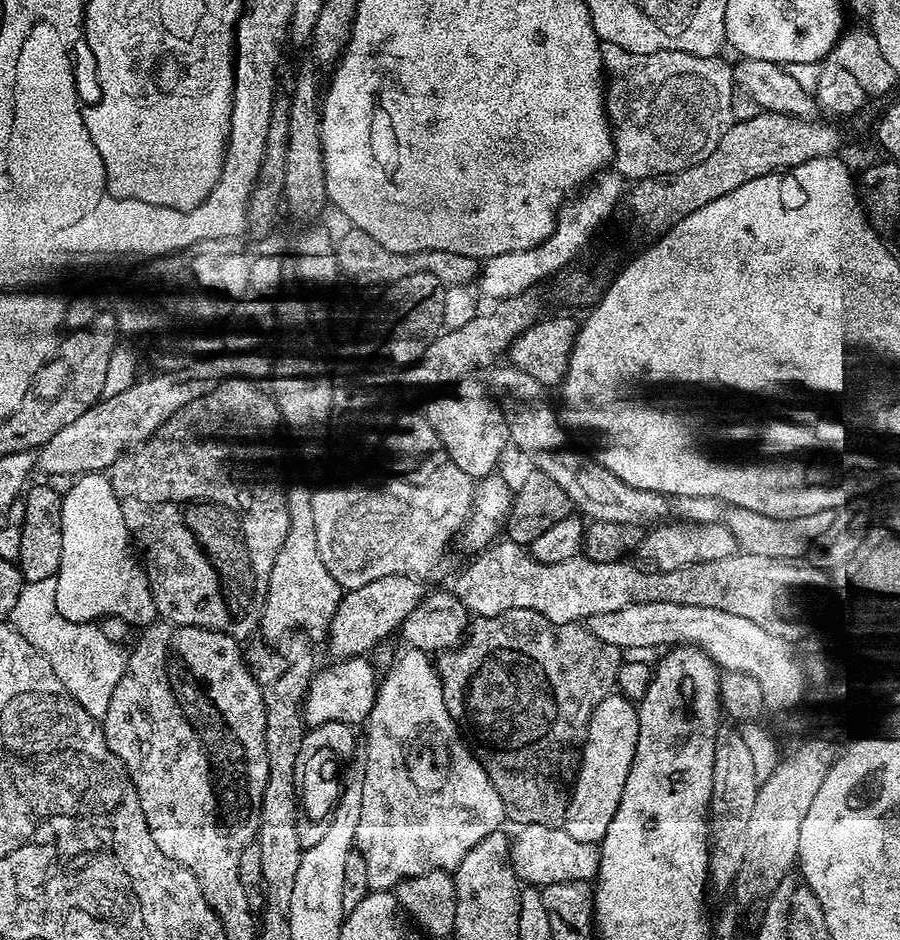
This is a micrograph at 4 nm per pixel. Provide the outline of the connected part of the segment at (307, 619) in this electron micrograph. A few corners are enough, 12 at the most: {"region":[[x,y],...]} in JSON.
{"region":[[287,489],[290,530],[258,628],[323,641],[342,589],[318,551],[313,489]]}

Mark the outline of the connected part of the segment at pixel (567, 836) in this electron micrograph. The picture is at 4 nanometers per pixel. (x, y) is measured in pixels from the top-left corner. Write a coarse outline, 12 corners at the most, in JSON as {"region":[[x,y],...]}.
{"region":[[526,825],[510,863],[528,886],[595,881],[599,847]]}

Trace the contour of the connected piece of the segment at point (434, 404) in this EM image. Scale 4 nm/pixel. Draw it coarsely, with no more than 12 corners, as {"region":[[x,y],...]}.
{"region":[[474,378],[426,415],[443,455],[474,478],[509,447],[497,397]]}

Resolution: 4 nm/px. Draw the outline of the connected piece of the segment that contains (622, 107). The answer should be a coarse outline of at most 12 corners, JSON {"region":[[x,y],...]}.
{"region":[[600,53],[625,181],[702,162],[733,124],[732,64]]}

